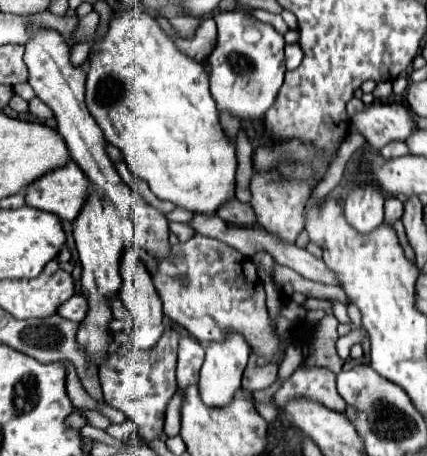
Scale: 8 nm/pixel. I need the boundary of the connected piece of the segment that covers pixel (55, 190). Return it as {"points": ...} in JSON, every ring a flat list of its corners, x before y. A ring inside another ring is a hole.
{"points":[[68,161,64,167,52,169,32,181,24,189,24,201,28,207,50,211,60,219,72,221,76,219,76,211,80,211,80,203,84,203,84,191,88,187,90,183,80,167]]}

